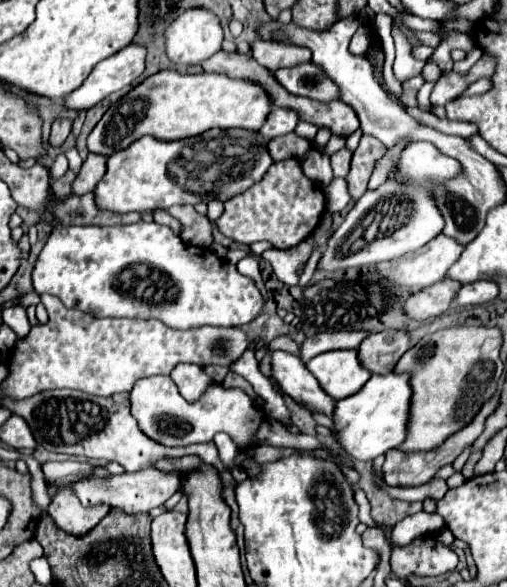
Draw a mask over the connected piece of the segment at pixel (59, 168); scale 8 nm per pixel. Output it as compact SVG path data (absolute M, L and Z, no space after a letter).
M60 154L51 166L50 176L57 180L63 176L68 169L69 164L65 154Z

